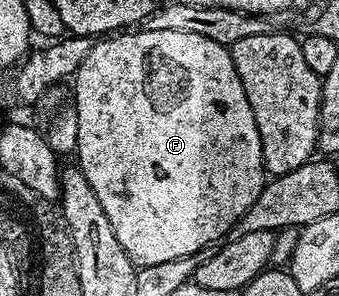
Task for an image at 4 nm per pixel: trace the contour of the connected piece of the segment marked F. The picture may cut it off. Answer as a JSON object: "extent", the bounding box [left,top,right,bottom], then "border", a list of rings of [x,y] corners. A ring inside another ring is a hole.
{"extent":[74,29,266,268],"border":[[[128,29],[123,33],[97,38],[93,42],[90,53],[86,53],[84,60],[78,65],[75,83],[74,94],[78,109],[75,158],[80,158],[80,171],[86,181],[90,181],[90,189],[94,189],[98,201],[102,201],[106,217],[110,217],[110,225],[114,229],[114,237],[118,237],[118,245],[126,249],[137,268],[174,261],[175,258],[198,253],[198,249],[203,247],[212,247],[215,239],[223,240],[228,230],[258,200],[258,195],[266,184],[262,141],[258,137],[258,125],[254,125],[254,109],[250,109],[250,101],[246,101],[246,89],[242,89],[242,81],[234,69],[229,48],[218,45],[218,41],[210,41],[210,37],[201,37],[198,33],[174,33],[170,29]]]}

